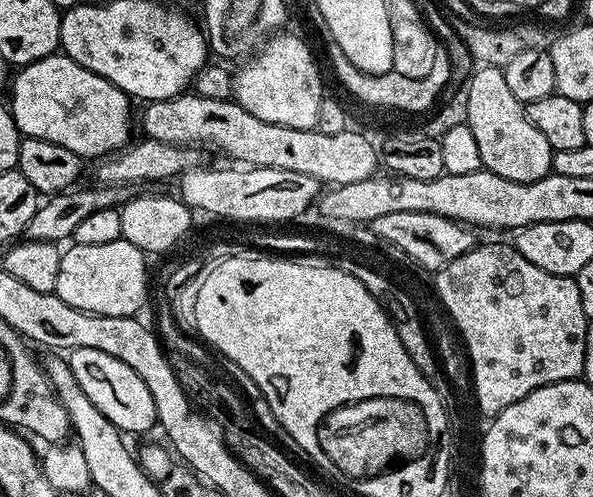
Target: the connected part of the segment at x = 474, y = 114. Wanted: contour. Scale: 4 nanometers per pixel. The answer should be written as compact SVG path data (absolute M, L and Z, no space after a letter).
M480 66L472 74L469 85L469 105L467 127L473 129L473 137L477 140L477 149L484 153L491 151L511 151L502 167L502 175L518 183L532 183L551 171L553 154L549 141L537 130L537 125L529 121L524 104L513 97L509 85L505 85L505 77L501 67Z

